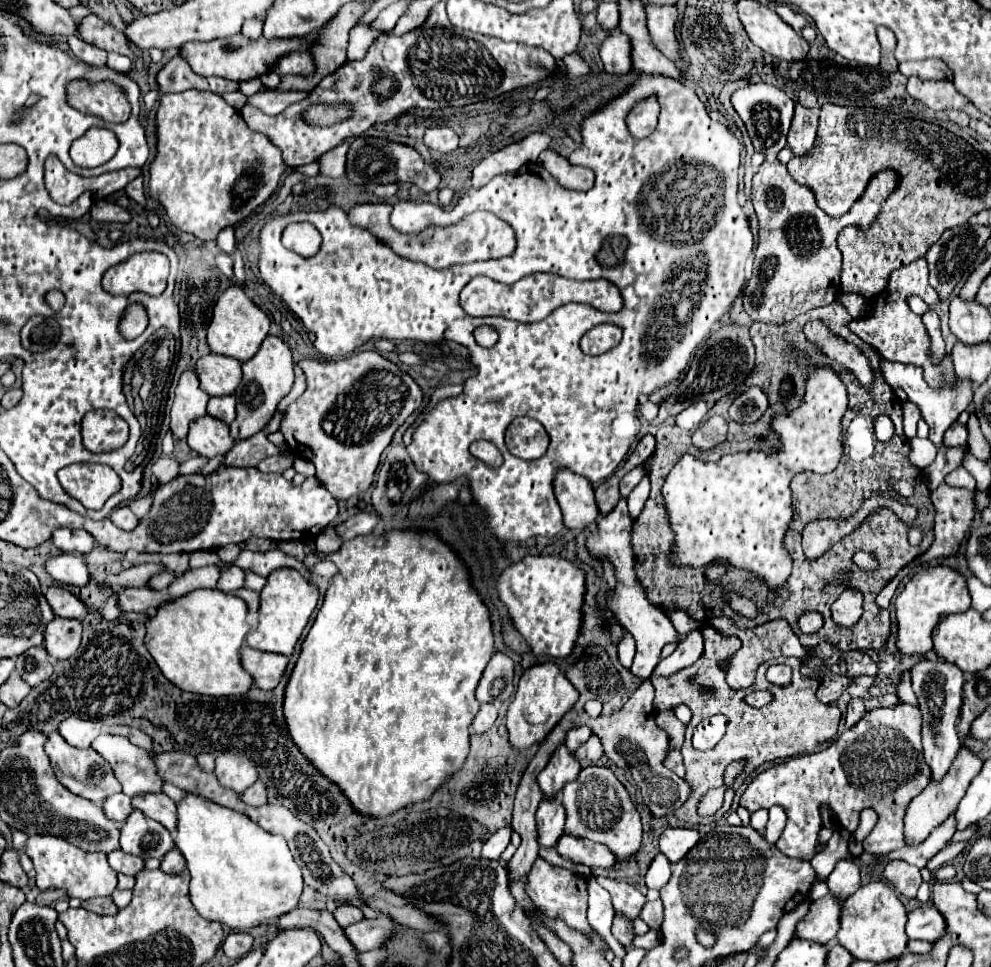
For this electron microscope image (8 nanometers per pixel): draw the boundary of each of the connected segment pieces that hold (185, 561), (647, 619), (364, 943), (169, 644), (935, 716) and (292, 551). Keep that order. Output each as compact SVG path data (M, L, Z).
M171 553L163 555L163 565L177 575L183 575L189 569L189 555L187 553Z
M639 465L635 467L633 471L629 471L623 479L621 479L621 485L619 485L619 493L621 493L621 499L619 503L615 505L615 509L605 515L597 527L599 527L599 533L597 537L587 537L585 545L587 545L587 551L589 555L597 557L601 563L607 563L609 569L613 571L613 577L615 577L615 585L607 591L605 599L607 599L607 609L615 615L615 619L633 635L635 639L635 645L637 645L637 653L635 653L635 659L633 659L633 665L631 665L631 673L635 677L641 677L641 679L649 679L653 669L655 669L655 663L659 663L659 653L663 649L663 645L671 643L677 639L677 633L671 625L671 621L665 617L665 613L649 603L645 591L643 591L643 585L639 583L637 575L635 575L635 555L633 555L633 545L631 545L631 531L633 531L633 519L629 517L629 511L627 511L627 495L635 489L635 485L641 481L641 477L645 475L643 471L645 467Z
M377 915L375 919L361 919L357 923L351 923L347 931L343 929L343 933L347 935L349 943L353 943L355 951L371 951L379 949L383 941L393 933L393 929L395 923L389 917Z
M197 589L181 599L165 603L157 609L157 615L147 623L147 649L163 675L183 691L213 695L213 697L227 697L227 695L241 695L253 687L253 677L241 665L241 645L245 635L249 633L249 625L245 623L247 605L243 599L235 595L227 595L217 589Z
M921 659L911 669L911 687L919 701L923 713L923 749L925 761L933 771L933 781L939 781L951 767L959 751L959 737L955 733L955 723L959 719L961 707L961 689L963 689L963 671L943 659Z
M287 541L287 543L277 543L277 547L279 547L281 551L285 551L287 555L295 557L297 561L303 561L303 557L305 557L305 547L303 547L303 543L301 543L301 541Z

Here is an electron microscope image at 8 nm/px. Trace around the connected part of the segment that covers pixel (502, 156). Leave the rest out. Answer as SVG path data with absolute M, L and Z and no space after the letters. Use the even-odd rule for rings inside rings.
M543 132L531 133L525 139L511 143L497 153L485 157L475 169L473 169L473 187L483 187L491 177L497 173L509 173L517 171L521 165L537 161L539 153L547 149L551 137ZM537 155L537 157L535 157Z

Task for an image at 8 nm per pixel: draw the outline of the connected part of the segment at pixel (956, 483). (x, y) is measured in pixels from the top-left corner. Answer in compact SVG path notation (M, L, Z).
M963 465L957 467L955 471L951 471L951 473L945 477L945 483L951 485L951 487L965 487L965 489L975 491L975 479L973 479L973 475L971 475Z

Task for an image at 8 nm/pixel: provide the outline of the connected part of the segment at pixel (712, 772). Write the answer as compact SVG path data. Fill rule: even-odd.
M713 629L713 633L709 633L709 635L705 635L705 651L703 651L703 655L691 665L691 667L685 667L683 671L677 671L675 675L669 675L669 677L657 677L657 675L653 675L653 679L651 679L651 683L653 683L653 687L655 687L655 709L657 711L663 711L663 709L673 709L675 705L679 705L679 703L685 703L689 709L691 709L691 713L693 713L693 717L691 717L691 723L687 725L687 733L685 733L685 743L683 743L683 759L685 759L685 769L687 769L687 777L685 777L685 781L691 785L691 789L693 789L693 793L691 793L691 797L689 797L689 801L683 805L683 807L679 807L677 811L675 811L675 815L681 819L681 821L687 821L687 823L691 823L691 825L707 825L707 823L713 823L713 821L717 821L717 819L721 819L727 811L729 811L729 807L731 807L731 803L733 803L733 797L735 797L735 791L745 783L745 779L757 769L757 767L761 767L763 763L767 763L767 761L775 761L775 759L787 759L787 757L793 757L793 755L803 755L803 753L811 753L817 745L821 745L821 743L825 743L825 741L831 741L835 735L837 735L837 727L839 727L839 721L841 721L841 711L839 711L839 707L837 705L825 705L825 703L821 703L817 697L815 697L815 689L817 689L817 683L813 681L813 679L807 679L807 677L803 677L803 675L799 675L799 667L795 667L793 669L793 675L791 675L791 683L787 685L787 687L781 687L781 685L773 685L771 681L767 681L767 677L765 677L765 673L763 673L763 667L767 667L767 669L775 664L785 664L785 663L773 663L773 661L791 661L791 657L784 657L784 656L779 656L778 658L771 659L763 664L761 664L756 673L756 678L755 678L755 685L753 687L745 688L745 689L739 689L739 691L735 691L735 689L731 689L727 683L725 683L725 673L717 667L719 665L719 661L721 659L729 659L737 649L741 647L741 641L738 637L727 637L727 635L721 635L719 631L715 631ZM753 691L771 691L771 693L775 693L775 701L771 703L771 705L767 705L767 707L763 707L763 709L755 709L755 707L749 707L745 701L743 701L743 697L745 695L748 695L748 692L753 692ZM717 713L721 713L721 715L727 715L727 719L729 719L729 723L727 723L727 731L725 731L725 735L723 735L723 739L713 747L713 749L709 749L709 751L697 751L695 747L692 745L692 735L693 735L693 729L699 725L699 721L703 721L703 719L707 719L707 717L711 717L711 715L717 715ZM747 757L747 765L745 765L745 771L737 777L737 781L725 791L725 803L723 803L723 807L715 813L715 815L711 815L711 817L701 817L699 813L697 813L697 805L699 805L699 799L701 799L701 795L705 795L709 789L713 789L713 787L721 787L723 785L723 771L725 771L725 767L729 765L729 763L733 763L733 761L737 761L737 759L745 759Z

